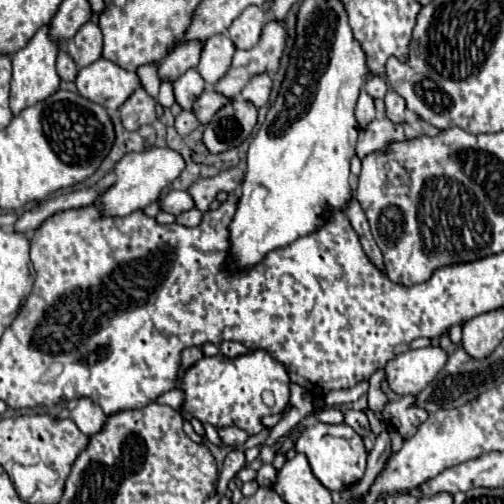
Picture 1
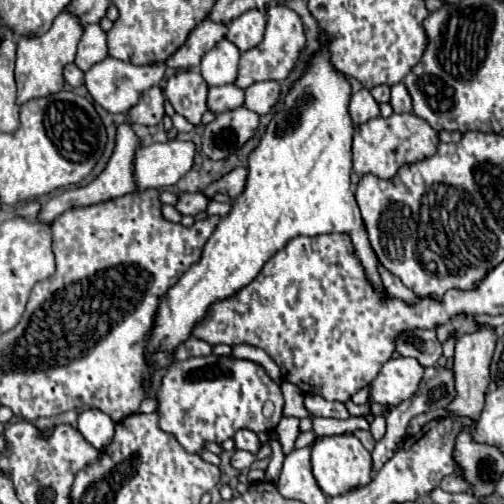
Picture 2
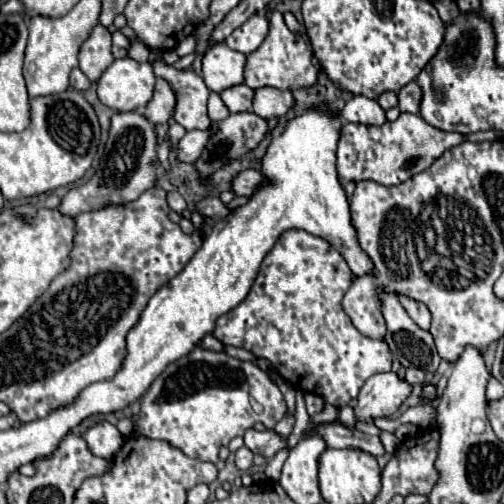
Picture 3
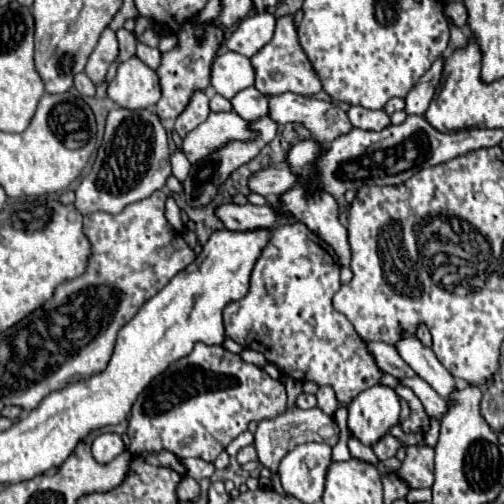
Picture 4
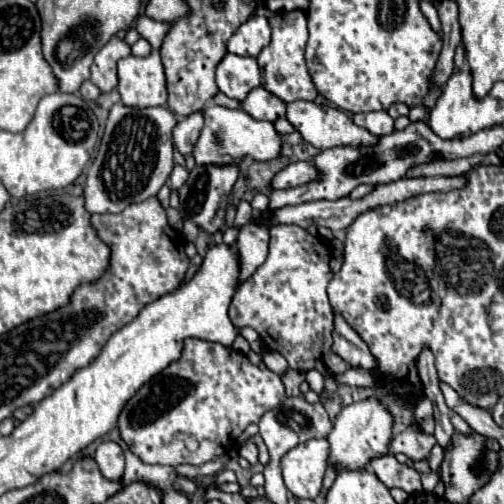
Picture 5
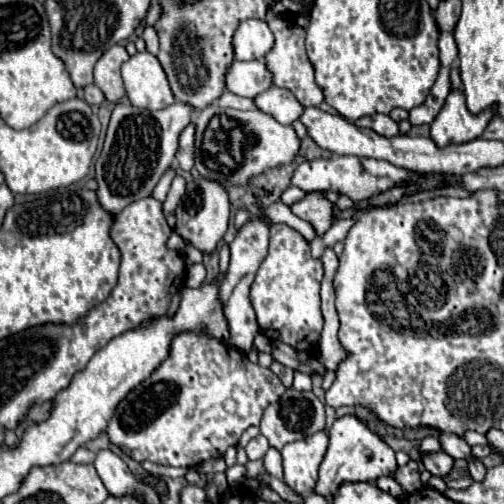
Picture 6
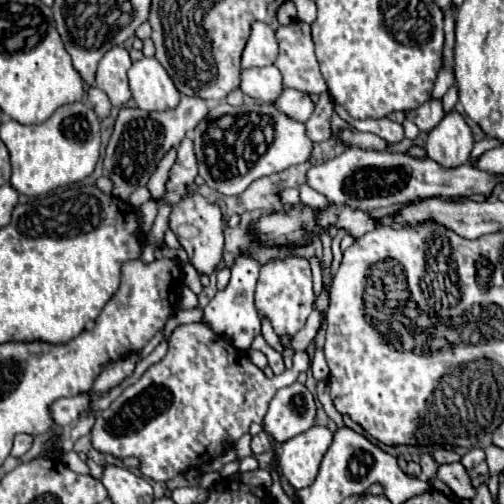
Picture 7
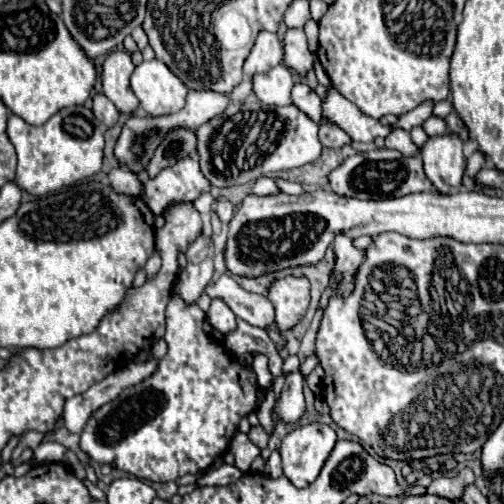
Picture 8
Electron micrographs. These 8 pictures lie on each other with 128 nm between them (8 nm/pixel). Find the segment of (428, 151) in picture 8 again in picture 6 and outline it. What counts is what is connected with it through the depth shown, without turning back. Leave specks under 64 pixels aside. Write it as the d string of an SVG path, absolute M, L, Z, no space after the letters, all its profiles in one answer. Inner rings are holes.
M450 92L444 108L432 122L430 138L434 140L434 144L438 148L444 148L448 144L464 144L464 142L476 140L484 132L492 114L494 114L494 108L490 108L478 116L468 112L464 94Z

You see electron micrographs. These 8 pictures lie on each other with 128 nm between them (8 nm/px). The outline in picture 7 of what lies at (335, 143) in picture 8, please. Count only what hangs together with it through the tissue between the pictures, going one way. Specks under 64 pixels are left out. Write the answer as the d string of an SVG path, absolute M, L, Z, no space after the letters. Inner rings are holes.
M328 92L320 94L318 102L316 102L316 110L310 116L310 120L306 122L306 134L312 142L324 142L332 138L332 98Z

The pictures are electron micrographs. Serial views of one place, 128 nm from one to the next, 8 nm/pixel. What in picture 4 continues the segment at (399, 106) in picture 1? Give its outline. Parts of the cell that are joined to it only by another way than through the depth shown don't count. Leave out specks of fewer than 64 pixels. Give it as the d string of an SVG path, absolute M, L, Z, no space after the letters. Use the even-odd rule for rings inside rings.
M438 58L432 68L420 78L420 82L412 88L412 92L404 98L406 102L406 108L404 112L406 114L418 114L422 116L426 110L428 110L428 104L432 102L434 98L434 92L440 84L440 78L442 78L442 70L444 70L444 58Z

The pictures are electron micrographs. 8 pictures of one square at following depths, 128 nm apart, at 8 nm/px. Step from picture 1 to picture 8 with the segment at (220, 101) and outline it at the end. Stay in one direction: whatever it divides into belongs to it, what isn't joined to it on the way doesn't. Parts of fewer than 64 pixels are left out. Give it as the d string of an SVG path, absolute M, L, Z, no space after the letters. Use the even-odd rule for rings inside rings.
M298 82L292 90L292 104L298 106L302 112L306 112L314 122L320 122L322 108L320 108L320 96L304 82Z

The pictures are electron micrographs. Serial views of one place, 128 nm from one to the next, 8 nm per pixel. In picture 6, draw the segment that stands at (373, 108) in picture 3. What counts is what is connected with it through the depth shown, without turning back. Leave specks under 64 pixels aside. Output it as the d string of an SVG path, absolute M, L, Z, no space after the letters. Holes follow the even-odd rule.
M374 114L374 116L364 116L360 120L354 122L356 126L360 128L372 128L374 132L378 132L380 136L384 138L392 138L392 136L398 136L400 130L398 130L398 124L388 116L388 114Z

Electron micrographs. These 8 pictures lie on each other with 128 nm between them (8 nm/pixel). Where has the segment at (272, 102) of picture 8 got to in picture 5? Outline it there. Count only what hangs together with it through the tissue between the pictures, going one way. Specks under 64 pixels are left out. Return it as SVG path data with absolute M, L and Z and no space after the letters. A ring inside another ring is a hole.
M226 54L216 68L216 84L226 96L244 100L252 88L262 84L262 74L254 58Z

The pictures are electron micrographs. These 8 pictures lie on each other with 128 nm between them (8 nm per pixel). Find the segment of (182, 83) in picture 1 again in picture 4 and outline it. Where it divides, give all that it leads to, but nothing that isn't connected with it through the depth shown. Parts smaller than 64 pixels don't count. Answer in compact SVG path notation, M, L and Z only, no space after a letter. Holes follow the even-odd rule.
M138 42L138 46L136 46L136 56L138 56L144 64L148 64L150 68L158 68L158 64L160 64L160 50L158 50L158 48L150 48L150 46L146 46L146 44L140 44L140 42ZM194 92L188 108L176 118L176 124L174 124L174 130L178 132L180 138L184 138L188 132L192 132L192 128L200 126L210 114L210 108L208 108L208 96L204 92Z

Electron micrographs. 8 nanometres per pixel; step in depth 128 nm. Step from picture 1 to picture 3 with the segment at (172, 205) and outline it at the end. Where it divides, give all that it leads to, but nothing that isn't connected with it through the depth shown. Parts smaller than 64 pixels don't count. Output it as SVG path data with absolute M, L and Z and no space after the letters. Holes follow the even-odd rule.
M206 198L198 204L198 210L208 218L224 218L230 214L230 208L220 198Z

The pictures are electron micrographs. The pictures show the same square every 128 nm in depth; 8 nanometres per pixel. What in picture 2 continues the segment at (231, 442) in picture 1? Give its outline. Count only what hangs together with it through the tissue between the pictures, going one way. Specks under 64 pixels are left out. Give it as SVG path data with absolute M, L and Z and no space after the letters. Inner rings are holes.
M238 430L236 436L234 436L234 442L236 442L236 448L248 450L252 454L256 454L258 448L262 446L260 440L258 440L258 436L256 436L256 432L252 432L252 430Z

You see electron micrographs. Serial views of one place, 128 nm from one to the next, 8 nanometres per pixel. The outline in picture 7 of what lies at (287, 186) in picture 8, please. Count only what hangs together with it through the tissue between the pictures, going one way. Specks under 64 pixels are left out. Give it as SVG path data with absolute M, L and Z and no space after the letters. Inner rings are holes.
M302 184L298 190L300 190L300 200L304 204L308 204L308 206L314 206L314 208L322 210L322 208L326 208L330 204L326 196L322 196L320 192L316 192L314 188L308 188L308 184Z

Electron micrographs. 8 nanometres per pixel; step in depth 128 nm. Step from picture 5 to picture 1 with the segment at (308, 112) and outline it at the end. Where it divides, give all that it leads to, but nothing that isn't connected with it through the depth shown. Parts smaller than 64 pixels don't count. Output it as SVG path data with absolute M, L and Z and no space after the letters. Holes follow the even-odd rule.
M258 74L246 84L246 88L242 90L242 98L252 102L256 108L262 108L270 98L270 90L272 90L272 78L268 74Z

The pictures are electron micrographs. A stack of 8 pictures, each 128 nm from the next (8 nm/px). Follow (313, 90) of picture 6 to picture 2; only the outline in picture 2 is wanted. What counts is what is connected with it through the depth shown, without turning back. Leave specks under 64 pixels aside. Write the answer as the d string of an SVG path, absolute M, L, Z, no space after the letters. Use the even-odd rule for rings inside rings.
M286 6L268 8L264 40L256 48L252 48L248 52L242 52L236 86L248 88L248 86L252 86L256 82L262 82L262 80L276 80L276 82L286 80L290 76L290 72L294 70L294 66L296 66L304 48L306 48L306 36L304 36L300 16Z

